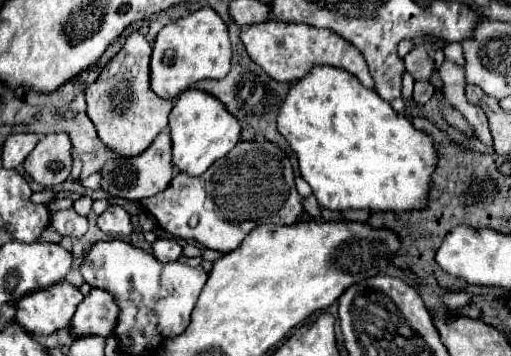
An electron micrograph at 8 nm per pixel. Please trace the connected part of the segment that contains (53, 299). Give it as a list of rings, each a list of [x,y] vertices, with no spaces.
[[[60,281],[20,299],[16,309],[16,321],[28,333],[50,335],[70,325],[70,319],[82,299],[84,295],[74,285]]]

